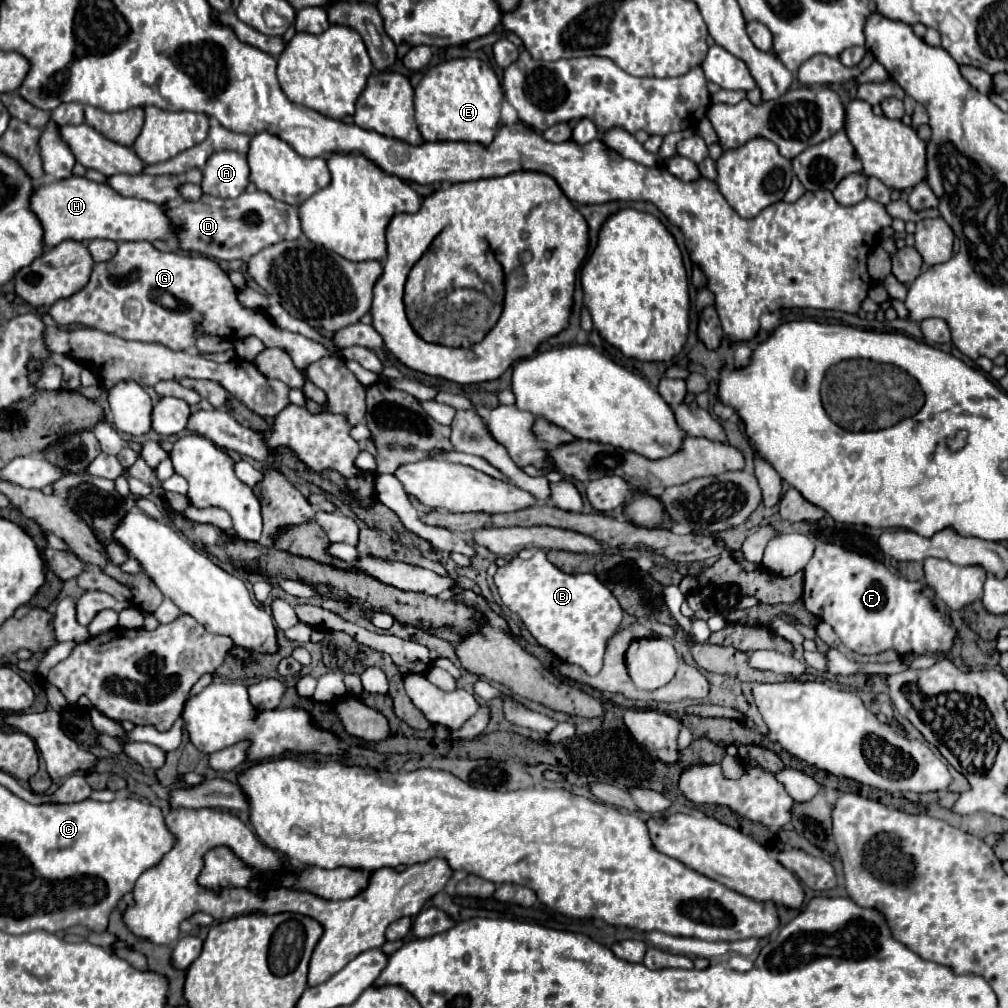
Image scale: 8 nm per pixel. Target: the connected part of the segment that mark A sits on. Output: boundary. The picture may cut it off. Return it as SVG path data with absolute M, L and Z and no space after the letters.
M216 152L202 170L202 190L210 196L236 198L250 184L248 160L238 152Z

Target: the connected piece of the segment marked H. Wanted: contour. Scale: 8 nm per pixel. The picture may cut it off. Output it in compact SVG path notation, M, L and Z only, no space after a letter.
M78 176L54 184L36 186L30 206L42 222L42 228L46 232L44 242L48 248L60 244L62 240L90 242L96 238L106 238L114 242L166 242L176 240L178 234L172 220L168 220L166 206L138 198L124 198L118 192L114 192L108 184L98 184Z

